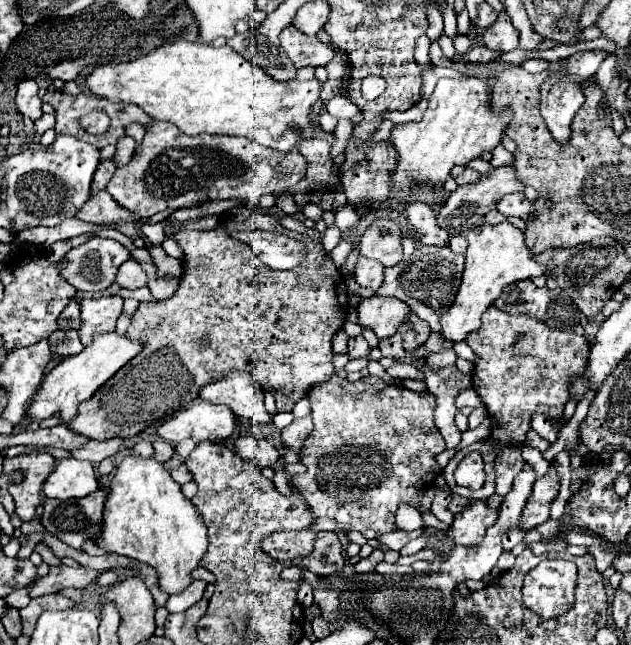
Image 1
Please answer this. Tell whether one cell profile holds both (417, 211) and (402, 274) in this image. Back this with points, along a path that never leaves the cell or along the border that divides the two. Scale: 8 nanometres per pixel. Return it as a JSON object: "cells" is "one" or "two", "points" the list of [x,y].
{"cells":"two","points":[[417,244],[425,247],[435,246],[438,248],[449,246]]}

